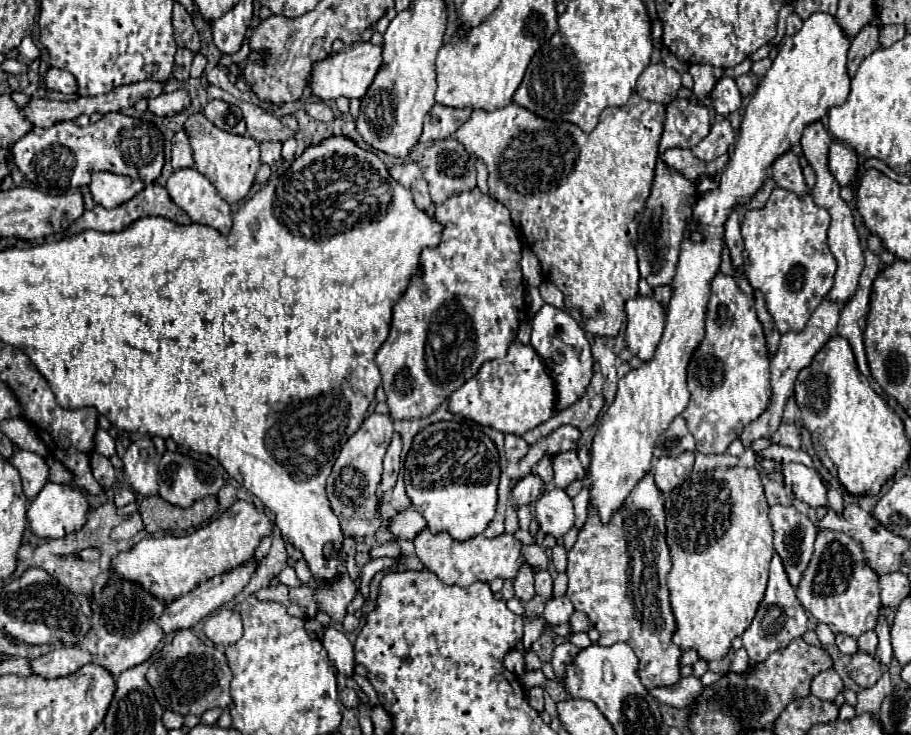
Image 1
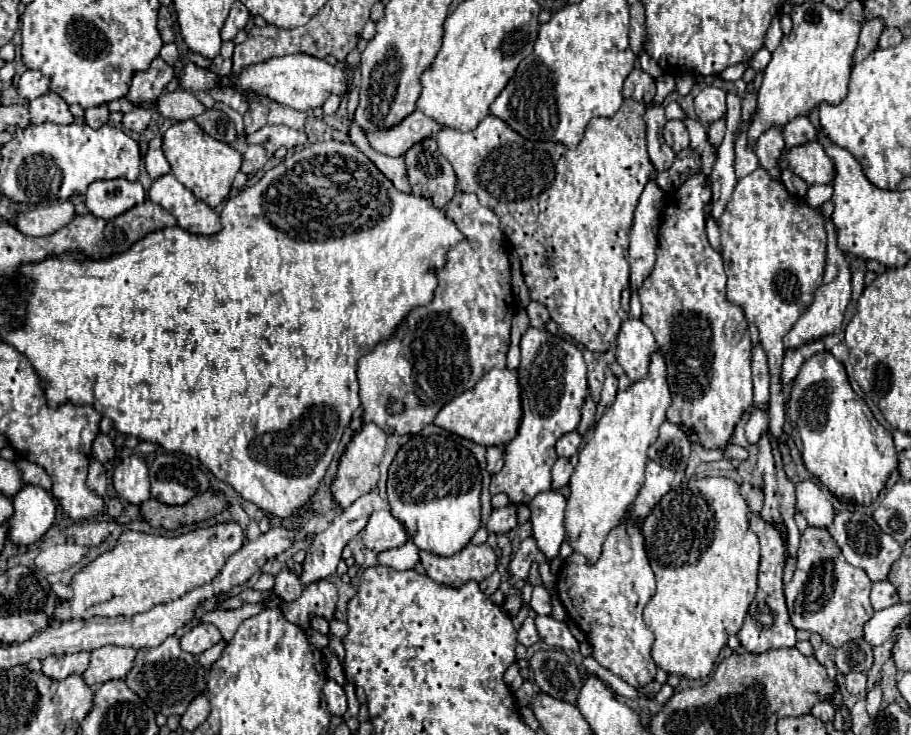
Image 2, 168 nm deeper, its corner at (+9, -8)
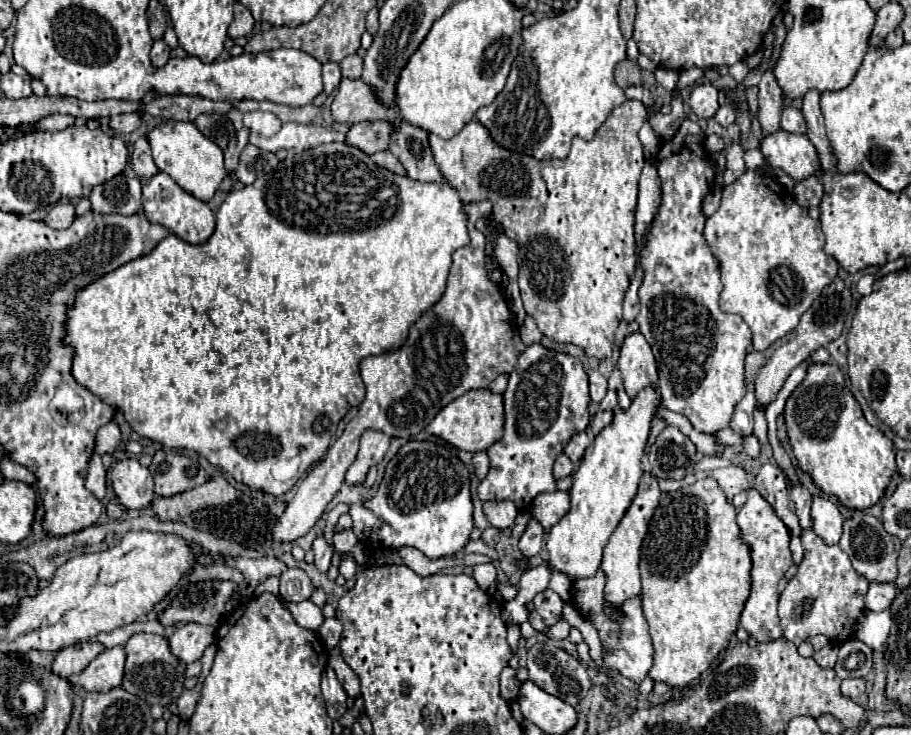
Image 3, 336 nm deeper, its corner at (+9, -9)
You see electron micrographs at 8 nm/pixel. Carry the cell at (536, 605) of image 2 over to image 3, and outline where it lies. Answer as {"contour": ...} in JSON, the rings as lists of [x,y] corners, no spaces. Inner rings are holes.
{"contour":[[[548,588],[548,590],[540,592],[540,594],[534,598],[534,608],[536,608],[536,612],[542,616],[544,624],[546,624],[546,626],[552,626],[552,624],[556,624],[556,622],[562,620],[564,600],[562,600],[556,592],[552,592],[552,590]]]}

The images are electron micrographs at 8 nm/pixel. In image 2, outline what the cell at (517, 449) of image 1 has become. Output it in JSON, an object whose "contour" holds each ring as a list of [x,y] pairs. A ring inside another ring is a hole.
{"contour":[[[488,447],[486,451],[486,461],[488,461],[488,471],[498,473],[504,465],[504,447]]]}

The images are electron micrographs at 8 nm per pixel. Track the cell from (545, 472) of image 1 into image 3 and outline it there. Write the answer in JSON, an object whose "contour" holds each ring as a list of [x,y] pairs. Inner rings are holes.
{"contour":[[[542,344],[528,346],[508,378],[508,388],[504,392],[504,434],[498,442],[494,442],[486,452],[490,456],[490,470],[486,478],[478,484],[478,498],[486,500],[512,500],[520,512],[530,512],[534,498],[542,492],[554,492],[556,480],[552,476],[554,460],[564,452],[568,440],[586,430],[590,422],[588,412],[590,396],[588,396],[588,376],[584,372],[584,364],[568,354],[558,354]]]}

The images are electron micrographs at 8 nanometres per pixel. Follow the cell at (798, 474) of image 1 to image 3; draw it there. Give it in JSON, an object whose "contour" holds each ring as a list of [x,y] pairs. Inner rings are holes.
{"contour":[[[816,496],[812,500],[812,530],[826,542],[826,544],[838,544],[842,536],[842,514],[834,502],[828,498]]]}

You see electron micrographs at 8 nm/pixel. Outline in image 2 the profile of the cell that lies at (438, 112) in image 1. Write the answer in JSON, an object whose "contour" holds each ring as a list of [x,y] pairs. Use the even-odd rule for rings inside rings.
{"contour":[[[414,111],[410,117],[406,117],[406,121],[402,121],[402,125],[396,125],[394,129],[376,129],[374,133],[366,133],[366,137],[370,147],[378,153],[388,157],[404,157],[410,147],[422,139],[434,137],[440,129],[440,123],[426,117],[422,111]]]}

